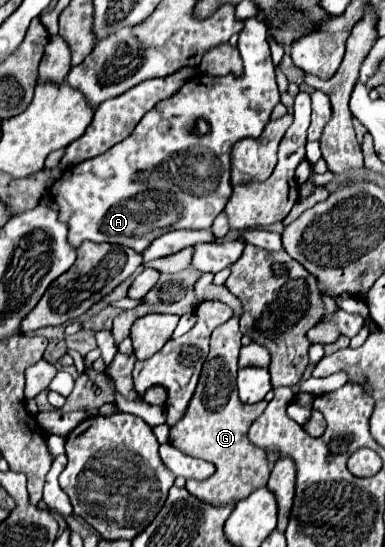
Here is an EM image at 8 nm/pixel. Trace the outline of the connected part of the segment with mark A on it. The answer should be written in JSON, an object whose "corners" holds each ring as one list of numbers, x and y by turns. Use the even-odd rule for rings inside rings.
{"corners":[[247,19,245,29,239,33,239,47,245,67,243,77,203,75,199,81,187,81,171,99,157,103,155,109,139,121,125,141,117,143,95,159,87,159,67,169,63,177,53,183,51,197,59,205,59,219,69,225,69,243,73,247,79,247,83,241,117,243,143,253,157,237,169,231,211,227,213,219,225,209,233,193,229,169,233,143,245,137,259,137,263,127,269,123,273,107,279,103,279,89,275,83,275,67,267,45,265,23,259,19],[195,147,203,147,203,151,215,151,215,155,219,155,219,163,223,163,223,181,219,179,219,187,215,187,211,195,203,195,203,199,195,199,195,195,187,195,187,191,175,187,175,151,195,151]]}

